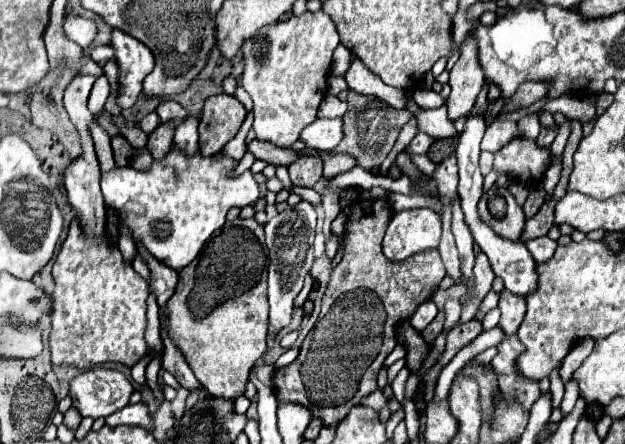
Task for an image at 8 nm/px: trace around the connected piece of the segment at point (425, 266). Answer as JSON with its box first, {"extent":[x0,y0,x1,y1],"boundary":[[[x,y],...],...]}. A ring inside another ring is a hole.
{"extent":[272,198,446,428],"boundary":[[[386,198],[378,200],[376,216],[372,214],[372,206],[368,206],[364,202],[356,204],[352,208],[352,214],[346,224],[346,234],[344,234],[344,242],[346,242],[344,258],[338,266],[332,268],[330,284],[322,298],[322,310],[320,310],[318,322],[308,332],[304,342],[300,344],[298,358],[284,368],[276,368],[274,376],[272,376],[272,384],[276,390],[278,402],[282,402],[282,404],[296,402],[296,404],[306,406],[310,410],[312,418],[322,420],[322,426],[326,426],[326,428],[338,426],[346,418],[346,414],[350,412],[352,406],[358,406],[364,396],[368,396],[376,390],[376,374],[382,368],[386,356],[396,346],[394,330],[396,330],[398,322],[410,318],[422,302],[430,300],[432,294],[438,290],[438,284],[446,276],[446,270],[444,270],[438,250],[426,250],[426,252],[414,254],[402,262],[386,260],[386,256],[382,254],[382,238],[384,238],[384,230],[388,226],[388,222],[392,220],[392,214],[394,212]]]}

